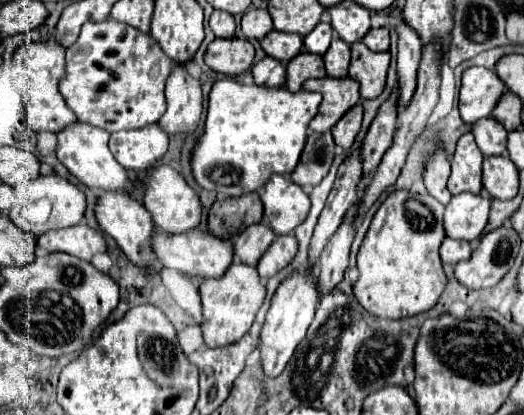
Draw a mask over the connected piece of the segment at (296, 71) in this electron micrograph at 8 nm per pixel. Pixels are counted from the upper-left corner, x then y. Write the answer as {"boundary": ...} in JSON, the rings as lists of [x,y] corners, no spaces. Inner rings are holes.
{"boundary":[[[300,52],[296,58],[288,62],[288,76],[286,76],[286,88],[290,92],[300,92],[302,84],[308,78],[324,78],[326,68],[324,60],[320,54],[310,54],[310,52]]]}

